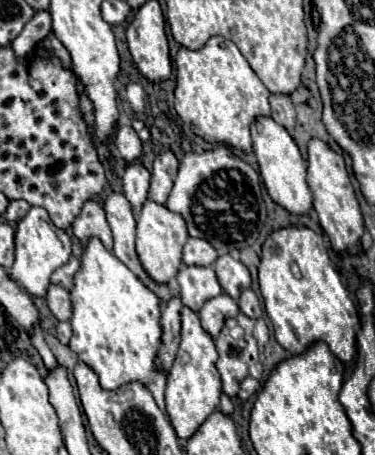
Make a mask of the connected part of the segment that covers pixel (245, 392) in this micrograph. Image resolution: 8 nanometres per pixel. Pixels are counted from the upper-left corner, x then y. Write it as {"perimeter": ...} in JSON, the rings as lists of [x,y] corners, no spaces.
{"perimeter":[[[244,378],[242,380],[242,386],[240,386],[240,390],[238,390],[238,398],[240,400],[248,400],[254,392],[256,392],[256,388],[258,388],[260,384],[258,384],[258,380],[254,380],[254,378]]]}

